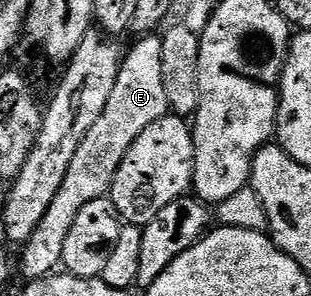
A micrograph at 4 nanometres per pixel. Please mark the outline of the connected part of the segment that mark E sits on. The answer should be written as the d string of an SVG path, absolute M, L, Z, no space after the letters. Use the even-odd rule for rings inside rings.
M149 32L135 39L137 42L129 48L128 54L123 55L118 72L118 80L114 80L114 88L110 91L110 100L106 100L106 108L102 108L102 116L94 123L94 128L86 132L82 144L78 144L78 152L74 152L74 160L70 160L70 169L66 172L66 180L62 180L62 188L58 188L58 196L50 208L46 208L46 216L42 216L42 224L30 236L30 240L23 243L25 279L35 280L46 278L62 263L62 248L66 248L66 236L70 236L70 228L74 228L74 220L78 220L78 212L90 204L90 200L109 197L114 176L126 156L130 152L130 144L154 124L154 120L169 117L170 111L166 100L166 87L162 84L162 37Z

